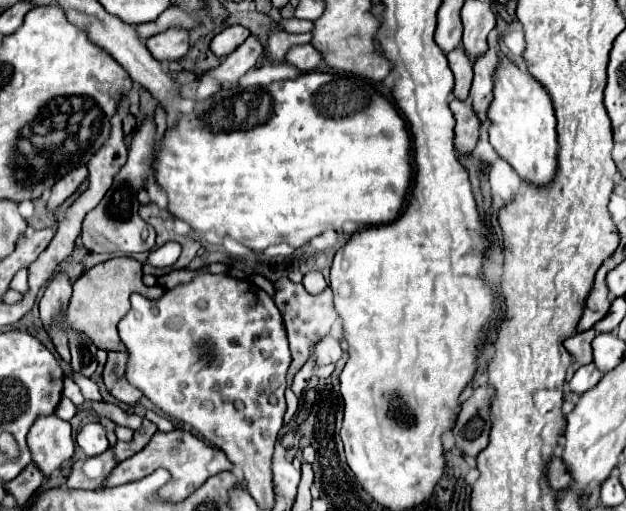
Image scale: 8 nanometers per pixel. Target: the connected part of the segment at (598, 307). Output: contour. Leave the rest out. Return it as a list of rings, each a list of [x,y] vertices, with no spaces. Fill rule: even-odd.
[[[603,267],[601,273],[597,273],[597,281],[593,285],[593,291],[591,295],[587,297],[587,303],[585,303],[585,311],[583,311],[583,317],[577,325],[577,331],[587,331],[591,329],[597,321],[601,321],[607,311],[609,311],[609,289],[607,289],[607,283],[605,283],[605,277],[607,275],[607,269]]]

